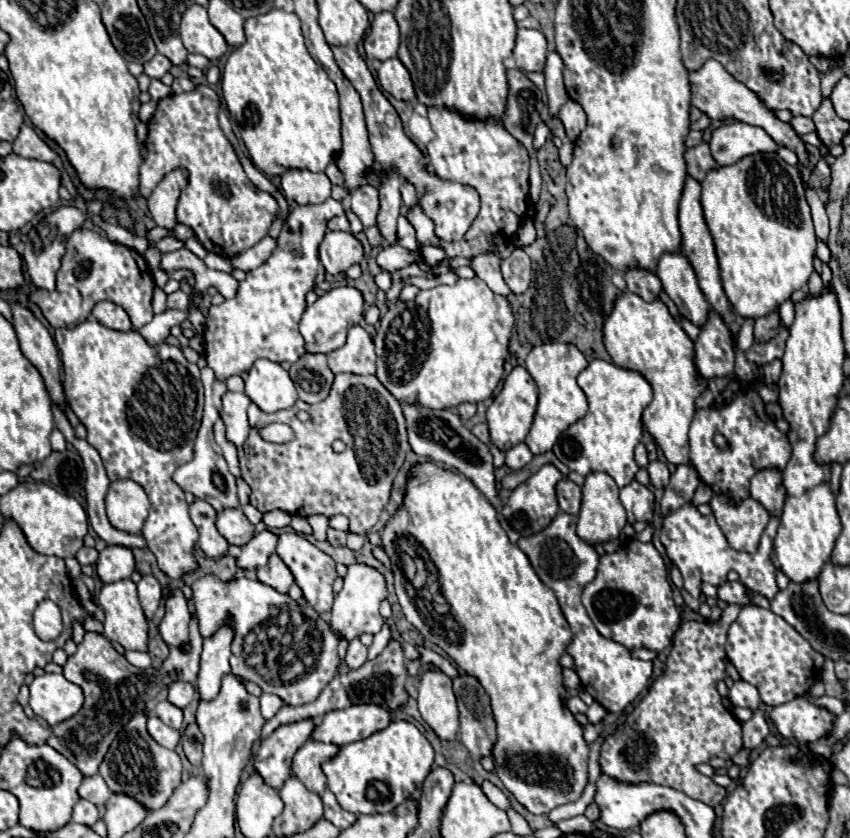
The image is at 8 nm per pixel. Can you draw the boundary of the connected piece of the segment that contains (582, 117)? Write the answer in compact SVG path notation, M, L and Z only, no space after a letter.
M568 100L560 110L560 120L562 120L564 128L566 128L568 138L572 142L576 142L580 132L586 128L586 112L582 110L582 106L576 104L574 100Z

